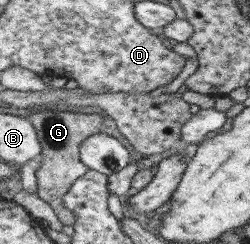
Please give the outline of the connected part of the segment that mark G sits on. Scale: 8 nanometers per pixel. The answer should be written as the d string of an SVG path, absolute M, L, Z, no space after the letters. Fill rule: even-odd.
M42 106L29 111L30 115L27 119L34 127L41 148L39 156L42 156L40 166L35 170L37 184L35 194L54 211L62 225L71 225L74 222L74 215L61 205L61 196L67 191L71 182L89 169L80 162L78 147L87 136L103 132L102 116L80 112L59 112L55 107Z

